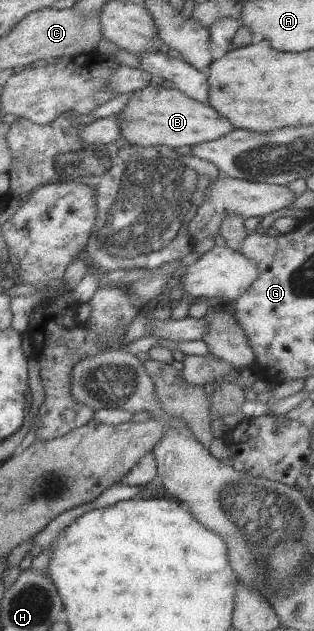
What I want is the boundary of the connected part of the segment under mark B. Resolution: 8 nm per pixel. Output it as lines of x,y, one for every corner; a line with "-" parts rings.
145,85
141,89
129,92
131,98
127,100
125,106
117,113
120,117
120,138
127,139
129,144
138,146
167,146
170,148
178,148
182,145
195,145
195,143
203,143
203,141
211,141
230,133
234,128
231,123
211,106
204,102
198,102
184,93
181,93
174,87
163,88
160,85

